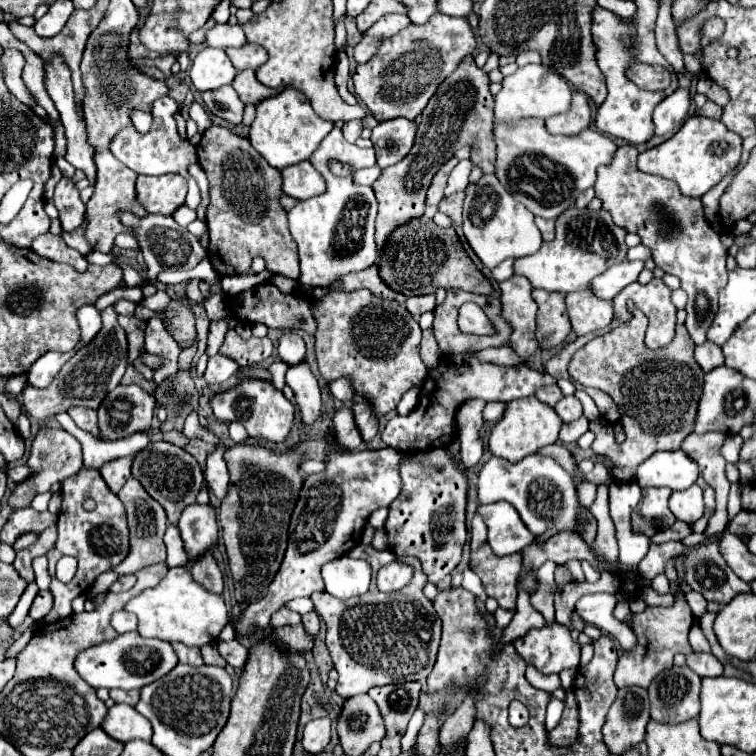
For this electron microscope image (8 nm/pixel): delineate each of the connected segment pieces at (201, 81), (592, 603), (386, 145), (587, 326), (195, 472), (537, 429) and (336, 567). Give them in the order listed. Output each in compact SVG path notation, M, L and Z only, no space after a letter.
M204 47L192 59L190 79L198 91L210 91L210 89L218 89L220 85L230 85L234 77L236 77L236 69L228 61L224 49Z
M586 593L576 601L576 613L584 621L606 631L612 635L624 651L632 649L636 645L636 635L630 627L616 621L613 615L616 606L616 595L614 593Z
M392 119L382 121L372 129L372 143L376 149L378 163L396 163L396 159L402 159L408 155L416 135L414 121L408 119Z
M592 287L578 293L568 293L566 309L576 335L586 335L590 331L602 329L614 319L612 301L600 301L596 293L592 293Z
M164 441L150 443L144 451L140 451L134 457L132 475L144 485L144 489L150 493L150 497L160 501L160 505L164 507L164 511L168 515L168 521L174 525L178 523L180 513L196 501L196 495L200 493L200 487L202 487L202 469L200 469L198 461L184 449L180 449L172 443L164 443Z
M524 397L524 399L508 401L504 407L504 417L494 425L494 429L490 433L488 449L496 457L502 457L510 463L518 463L526 455L536 453L540 447L556 443L560 427L562 427L562 421L556 415L556 411L550 405L538 401L536 397Z
M338 557L322 567L324 591L340 601L360 597L370 585L370 565L362 559Z

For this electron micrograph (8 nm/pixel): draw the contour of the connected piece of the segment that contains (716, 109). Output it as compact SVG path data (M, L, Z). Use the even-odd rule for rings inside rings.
M706 101L706 105L702 109L696 109L696 115L704 115L704 117L712 117L712 119L720 119L722 117L722 107L716 105L714 101Z

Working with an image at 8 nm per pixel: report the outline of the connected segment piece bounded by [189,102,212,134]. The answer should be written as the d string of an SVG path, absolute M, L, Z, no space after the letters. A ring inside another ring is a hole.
M193 102L189 109L189 116L195 121L198 132L204 133L208 129L212 122L210 116L206 113L205 109L197 102Z

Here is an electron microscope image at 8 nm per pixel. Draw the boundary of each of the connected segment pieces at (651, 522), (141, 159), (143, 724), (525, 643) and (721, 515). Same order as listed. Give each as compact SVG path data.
M664 487L644 489L640 505L636 505L632 519L630 519L632 529L648 537L654 537L660 529L668 529L668 525L676 521L676 517L668 509L670 493L672 489L664 489Z
M160 97L152 105L152 127L148 133L136 131L134 125L124 127L120 133L116 133L110 141L110 151L120 159L126 167L130 167L138 175L160 175L160 173L180 173L186 179L188 175L188 165L196 163L196 149L188 141L180 141L178 131L176 131L176 121L174 113L178 113L178 103L170 97Z
M116 703L108 709L108 715L102 721L102 729L116 741L128 743L132 739L150 741L152 727L146 717L142 717L134 707Z
M560 623L530 629L524 637L512 641L512 645L528 665L542 673L560 673L580 663L580 645L572 641L570 629Z
M714 431L704 435L690 433L682 443L682 449L688 453L688 457L692 457L692 461L698 463L704 481L716 491L716 511L706 527L706 533L724 531L728 521L726 499L730 491L730 481L724 475L726 461L720 455L722 443L724 443L724 433L714 433Z

